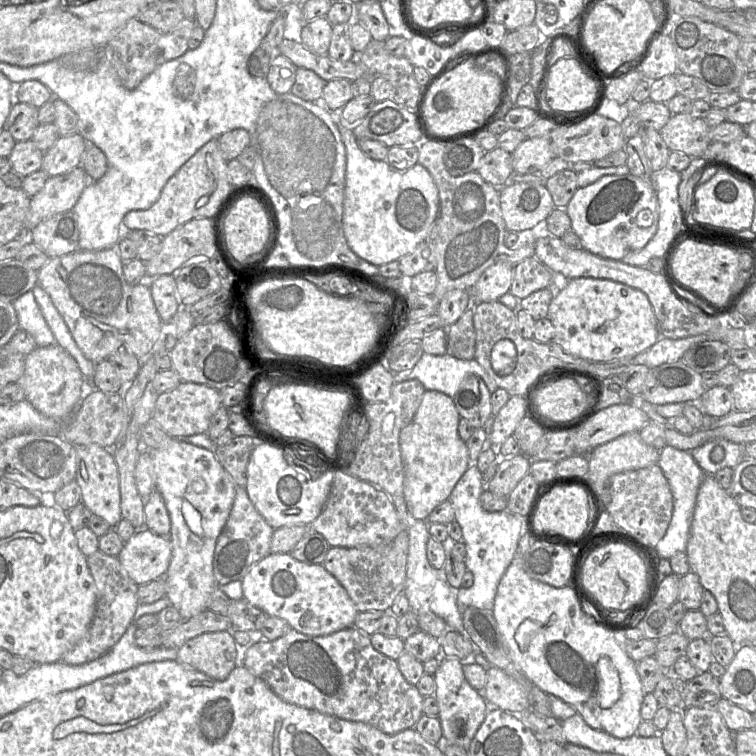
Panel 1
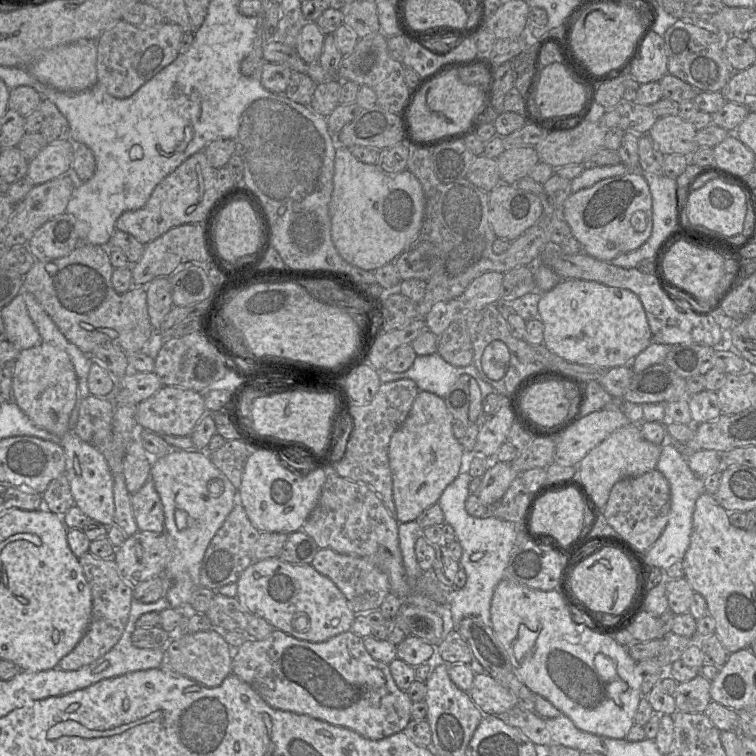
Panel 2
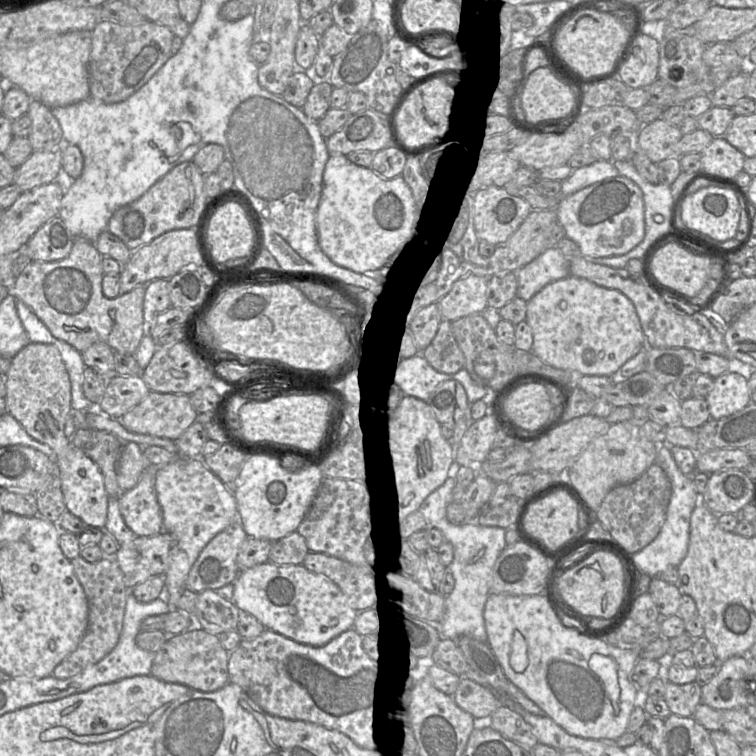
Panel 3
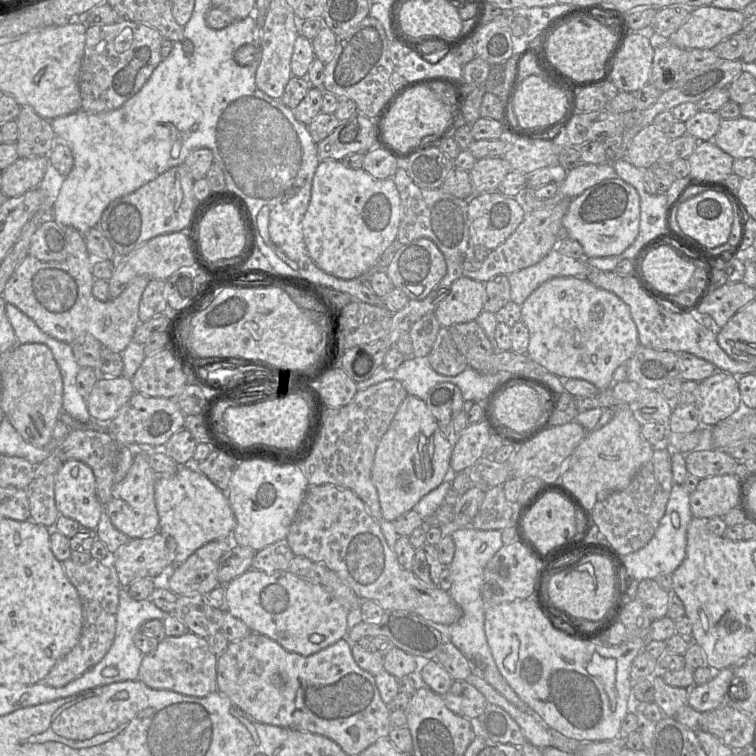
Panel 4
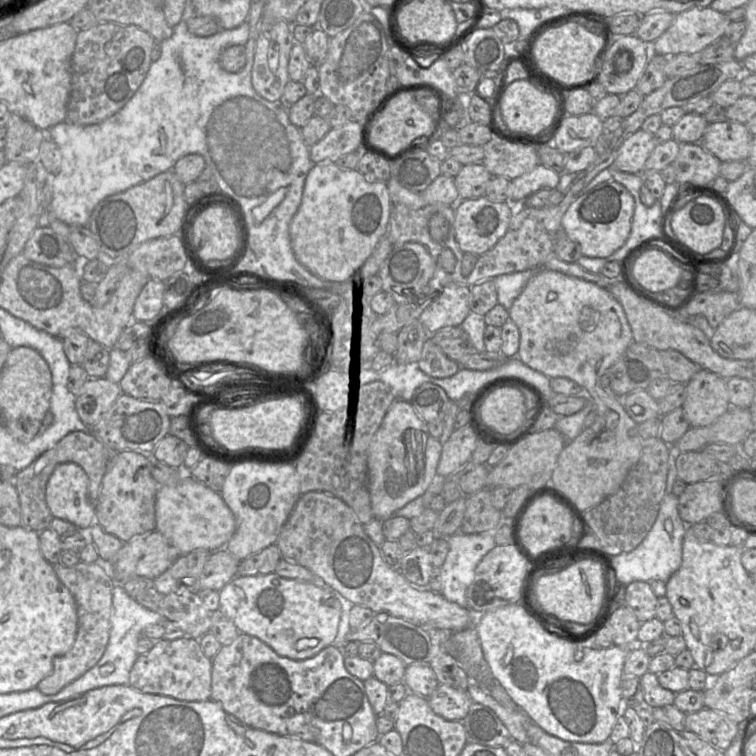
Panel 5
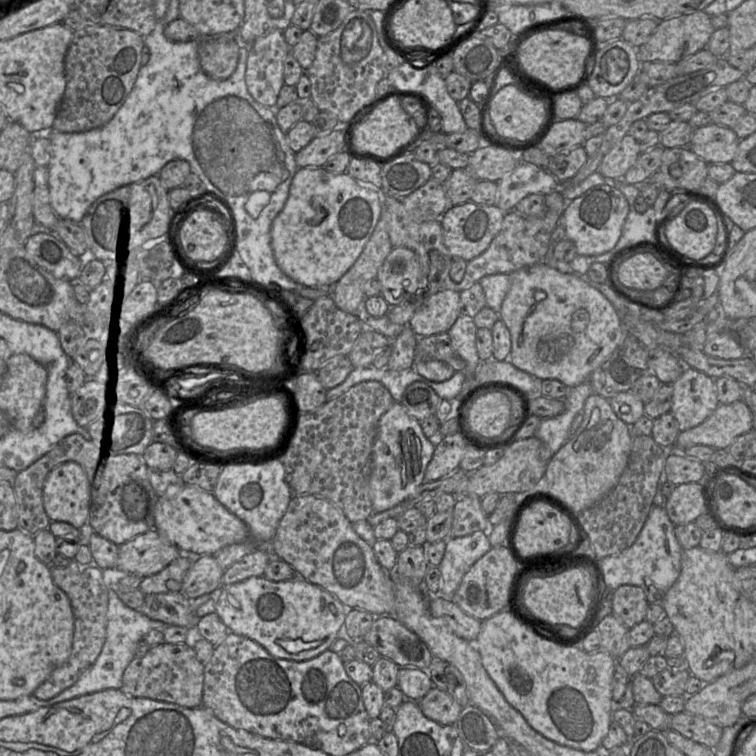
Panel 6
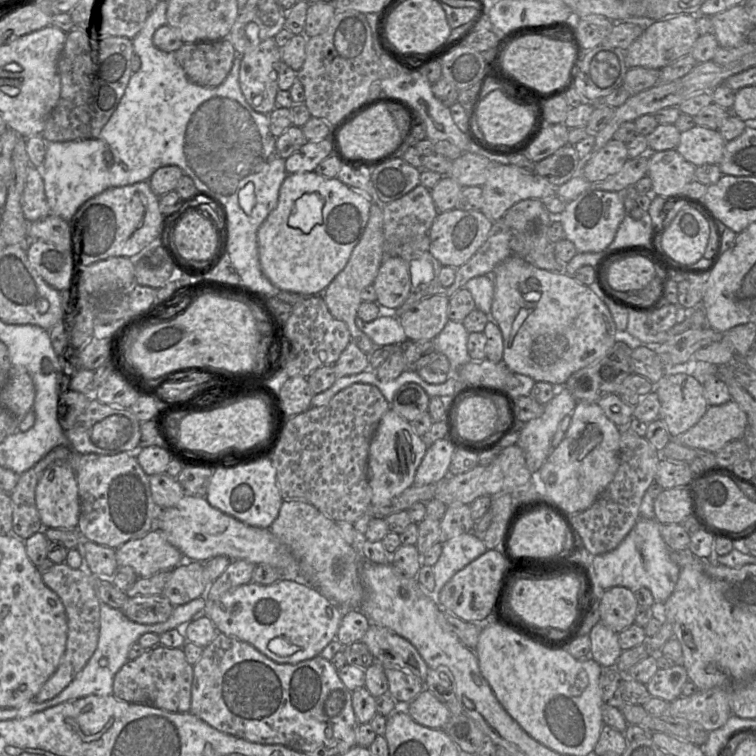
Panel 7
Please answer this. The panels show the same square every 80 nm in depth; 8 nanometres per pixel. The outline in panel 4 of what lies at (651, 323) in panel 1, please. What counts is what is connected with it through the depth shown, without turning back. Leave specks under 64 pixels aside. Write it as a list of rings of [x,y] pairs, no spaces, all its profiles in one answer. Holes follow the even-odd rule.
[[[554,277],[541,284],[535,289],[529,297],[521,304],[521,321],[526,325],[529,331],[529,344],[526,354],[536,363],[543,366],[550,373],[560,379],[579,378],[586,380],[596,386],[599,390],[607,389],[613,383],[613,374],[617,367],[625,363],[640,345],[638,340],[637,327],[631,317],[628,305],[617,295],[607,290],[593,285],[586,277]]]

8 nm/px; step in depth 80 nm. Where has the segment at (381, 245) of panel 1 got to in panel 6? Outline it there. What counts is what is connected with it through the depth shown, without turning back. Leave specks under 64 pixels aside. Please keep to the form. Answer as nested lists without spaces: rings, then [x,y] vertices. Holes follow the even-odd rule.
[[[322,167],[300,168],[292,179],[284,207],[270,228],[271,248],[280,270],[307,287],[333,286],[355,263],[372,235],[383,210],[382,192],[360,184],[347,173],[332,174]]]

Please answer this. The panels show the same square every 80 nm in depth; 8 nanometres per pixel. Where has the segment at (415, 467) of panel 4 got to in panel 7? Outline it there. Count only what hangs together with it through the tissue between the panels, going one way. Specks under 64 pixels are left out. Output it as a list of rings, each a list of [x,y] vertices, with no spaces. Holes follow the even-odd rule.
[[[389,409],[382,416],[369,447],[367,466],[368,484],[371,489],[370,504],[387,504],[411,487],[427,448],[428,446],[413,430],[410,422]]]

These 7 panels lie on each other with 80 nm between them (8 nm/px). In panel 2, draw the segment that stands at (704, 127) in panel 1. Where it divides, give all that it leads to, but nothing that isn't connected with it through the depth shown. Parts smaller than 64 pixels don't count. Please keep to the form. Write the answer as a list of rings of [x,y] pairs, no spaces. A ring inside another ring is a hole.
[[[665,116],[657,119],[647,135],[664,155],[688,156],[698,148],[696,133],[697,129],[691,122],[678,116]]]

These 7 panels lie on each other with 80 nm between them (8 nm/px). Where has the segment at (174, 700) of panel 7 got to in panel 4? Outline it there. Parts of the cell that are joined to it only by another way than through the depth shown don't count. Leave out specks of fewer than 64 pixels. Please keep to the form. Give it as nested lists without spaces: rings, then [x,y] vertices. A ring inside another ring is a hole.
[[[192,632],[177,637],[163,636],[157,648],[142,660],[138,680],[153,689],[172,690],[184,695],[205,697],[217,691],[217,659],[207,639]]]

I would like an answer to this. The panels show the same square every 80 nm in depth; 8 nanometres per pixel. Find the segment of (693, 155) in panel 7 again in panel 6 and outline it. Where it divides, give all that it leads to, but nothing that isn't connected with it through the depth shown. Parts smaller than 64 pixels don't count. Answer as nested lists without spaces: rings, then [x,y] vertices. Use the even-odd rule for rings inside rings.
[[[711,123],[694,129],[688,147],[708,164],[731,163],[738,143],[732,128]]]

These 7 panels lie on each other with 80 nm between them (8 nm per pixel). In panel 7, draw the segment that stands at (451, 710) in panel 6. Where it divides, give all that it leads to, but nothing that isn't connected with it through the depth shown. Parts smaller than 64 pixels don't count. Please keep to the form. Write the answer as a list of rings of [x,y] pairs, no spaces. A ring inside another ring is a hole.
[[[426,689],[409,702],[407,713],[418,724],[432,729],[442,729],[452,717],[449,709]]]

